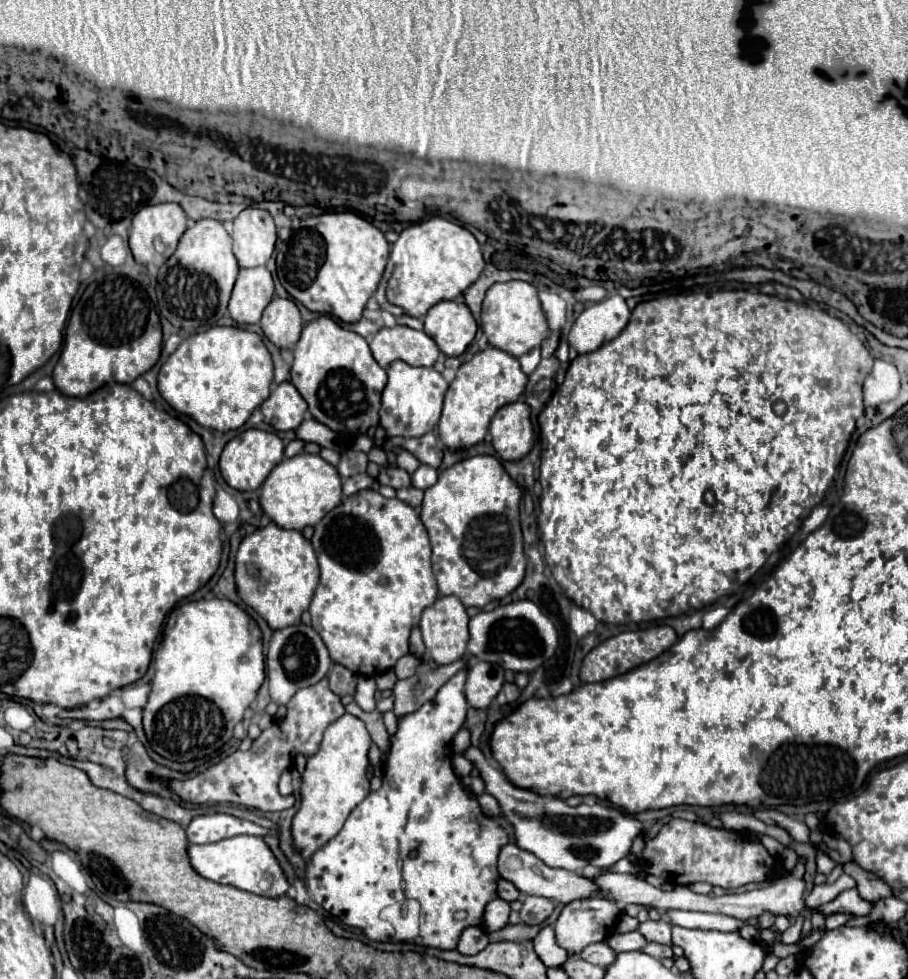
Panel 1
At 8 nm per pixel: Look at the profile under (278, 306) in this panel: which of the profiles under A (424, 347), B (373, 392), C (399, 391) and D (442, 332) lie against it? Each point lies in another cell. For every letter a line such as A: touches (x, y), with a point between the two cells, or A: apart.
A: apart
B: touches (299, 337)
C: apart
D: apart

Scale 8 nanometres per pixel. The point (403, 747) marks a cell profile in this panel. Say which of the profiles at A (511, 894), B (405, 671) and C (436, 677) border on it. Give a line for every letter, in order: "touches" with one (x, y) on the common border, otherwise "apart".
A: touches (497, 887)
B: apart
C: touches (435, 695)

